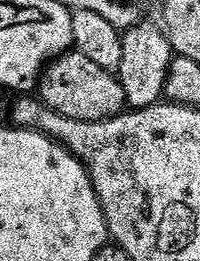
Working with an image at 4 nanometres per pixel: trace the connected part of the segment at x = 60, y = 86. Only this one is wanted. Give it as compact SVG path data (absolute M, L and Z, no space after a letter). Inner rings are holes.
M71 50L65 56L59 56L47 67L40 80L40 99L56 114L64 114L64 118L76 118L80 122L100 122L101 120L111 120L113 116L121 116L127 107L124 86L118 81L117 75L100 66L96 62L91 62L89 58L84 58L77 50Z

